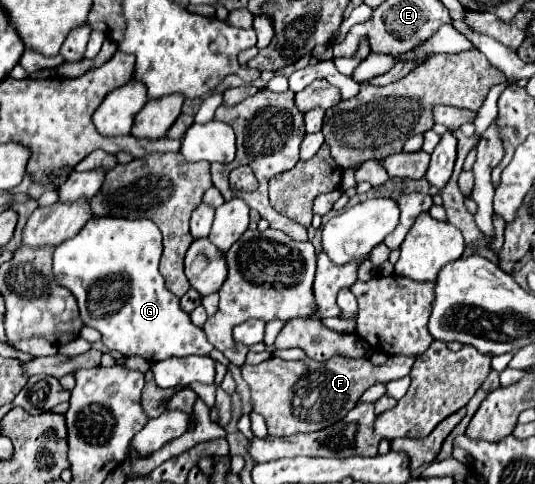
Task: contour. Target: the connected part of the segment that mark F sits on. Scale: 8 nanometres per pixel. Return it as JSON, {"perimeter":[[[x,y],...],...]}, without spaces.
{"perimeter":[[[270,356],[262,364],[256,366],[242,366],[242,378],[248,382],[250,392],[252,392],[252,408],[256,414],[264,416],[268,434],[270,436],[292,436],[298,432],[318,432],[324,430],[338,420],[342,420],[360,400],[360,396],[366,392],[366,388],[378,384],[378,382],[390,382],[398,380],[410,374],[410,368],[414,364],[414,356],[388,356],[388,362],[382,366],[372,364],[368,358],[344,358],[344,356],[334,356],[326,362],[316,362],[310,358],[304,360],[282,360],[276,356]]]}

